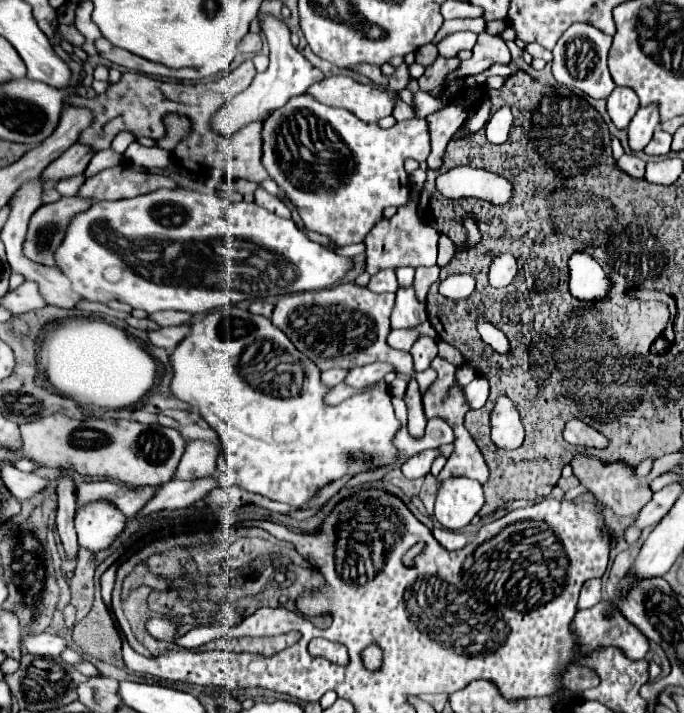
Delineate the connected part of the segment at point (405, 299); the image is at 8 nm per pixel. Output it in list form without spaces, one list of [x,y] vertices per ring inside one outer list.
[[[398,288],[396,292],[396,306],[392,310],[392,328],[414,328],[428,320],[426,304],[420,304],[414,296],[414,288]]]

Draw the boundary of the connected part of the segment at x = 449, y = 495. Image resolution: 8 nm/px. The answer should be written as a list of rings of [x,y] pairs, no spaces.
[[[470,478],[444,480],[436,494],[434,518],[452,532],[462,530],[480,512],[484,504],[482,486]]]

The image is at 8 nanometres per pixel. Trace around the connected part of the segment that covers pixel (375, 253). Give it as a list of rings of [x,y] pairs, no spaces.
[[[411,193],[410,206],[399,207],[392,220],[380,220],[370,234],[366,236],[366,272],[376,274],[386,268],[400,268],[400,266],[434,266],[438,254],[438,231],[424,222],[420,222],[417,215],[417,201]]]

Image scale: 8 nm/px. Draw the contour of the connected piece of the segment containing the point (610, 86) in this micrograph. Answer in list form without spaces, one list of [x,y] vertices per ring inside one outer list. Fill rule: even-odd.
[[[572,24],[554,46],[554,60],[552,60],[552,74],[554,78],[568,86],[586,92],[592,98],[608,98],[610,92],[616,88],[608,70],[608,50],[612,38],[604,36],[590,24]]]

